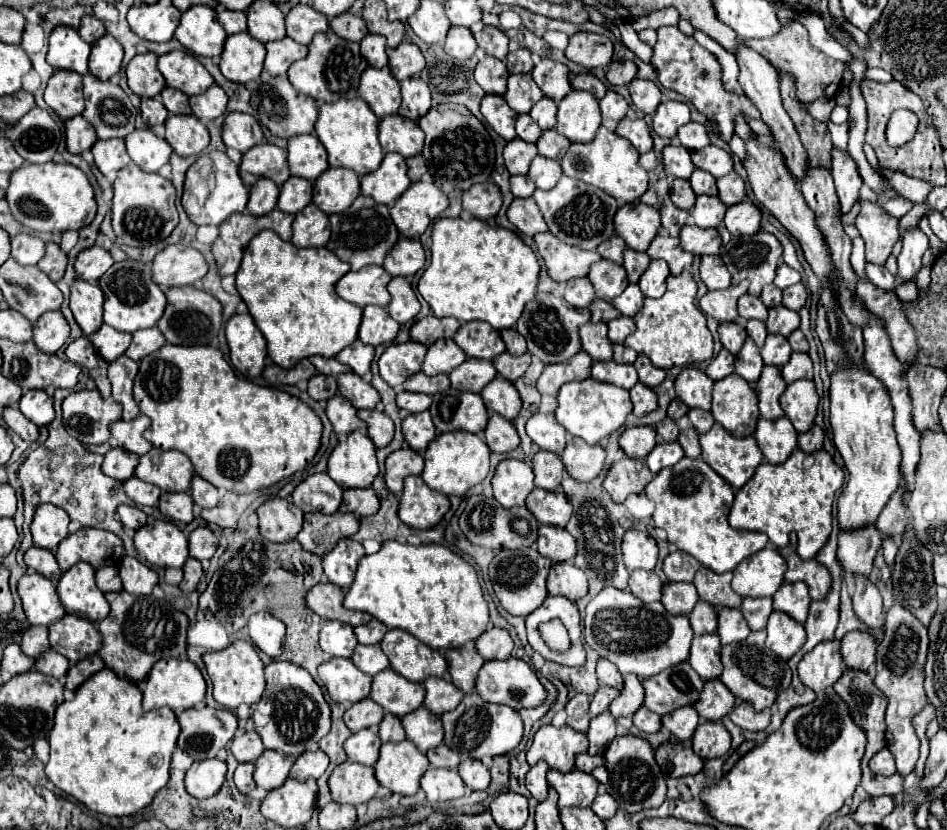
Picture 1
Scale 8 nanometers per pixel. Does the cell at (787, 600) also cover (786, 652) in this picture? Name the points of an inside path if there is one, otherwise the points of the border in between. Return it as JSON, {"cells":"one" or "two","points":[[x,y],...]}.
{"cells":"two","points":[[774,610],[787,613],[787,615],[790,615],[797,623],[804,624]]}

